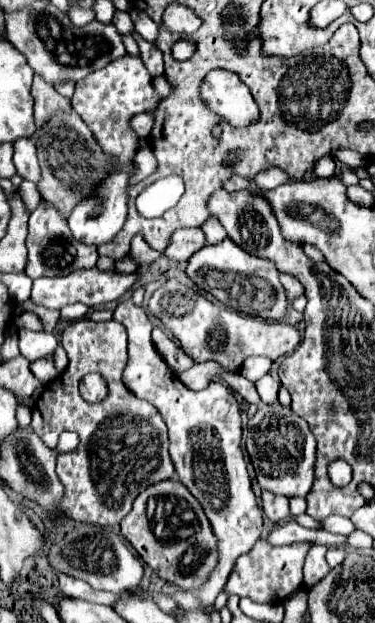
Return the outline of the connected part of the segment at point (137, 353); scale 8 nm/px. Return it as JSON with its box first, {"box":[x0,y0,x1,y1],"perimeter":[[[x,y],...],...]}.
{"box":[113,300,263,604],"perimeter":[[[127,300],[117,306],[113,318],[121,322],[129,334],[129,362],[123,372],[123,382],[137,398],[151,402],[161,412],[169,428],[169,454],[175,472],[187,490],[201,502],[213,532],[219,538],[219,564],[209,580],[195,590],[195,596],[203,600],[203,604],[213,604],[223,592],[235,560],[253,548],[263,530],[263,512],[253,494],[241,452],[239,404],[231,390],[219,382],[211,382],[205,390],[193,392],[173,374],[151,340],[153,324],[145,308]]]}

